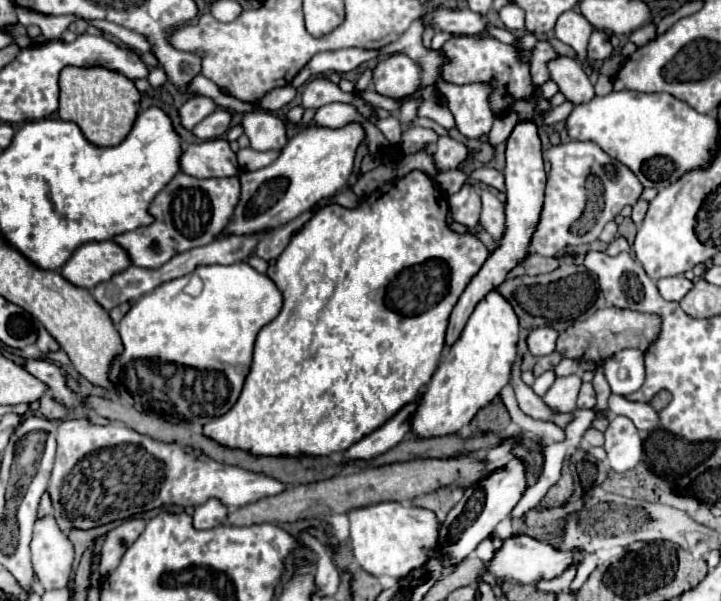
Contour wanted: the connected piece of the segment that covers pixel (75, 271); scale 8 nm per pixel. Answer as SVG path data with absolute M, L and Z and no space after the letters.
M114 240L82 244L62 266L62 276L74 286L92 290L132 264L128 252Z

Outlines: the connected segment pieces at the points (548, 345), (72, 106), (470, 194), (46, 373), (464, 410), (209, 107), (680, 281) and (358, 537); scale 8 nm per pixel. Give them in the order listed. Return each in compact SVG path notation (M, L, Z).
M550 326L536 328L528 336L528 350L534 356L548 356L556 350L556 338L558 338L558 330L554 330Z
M66 66L60 72L60 108L58 114L62 120L76 122L84 136L96 146L116 146L132 130L140 108L140 92L130 78L120 72L92 66L78 68Z
M464 184L460 192L452 194L448 200L448 206L450 206L450 216L456 222L466 224L468 228L474 228L478 224L482 202L480 202L478 190L472 184Z
M32 358L32 360L24 362L24 368L30 374L34 374L38 380L42 380L42 382L46 382L50 386L50 394L54 396L54 400L58 400L58 402L62 402L66 406L72 404L74 392L66 386L66 376L56 364L48 362L48 360L34 360Z
M496 288L490 290L474 308L472 316L468 318L456 344L444 350L442 360L438 364L438 370L434 372L432 380L428 382L426 392L422 396L422 402L412 418L414 434L420 438L446 436L446 434L460 432L466 424L470 424L470 420L476 416L476 412L480 408L488 406L498 396L498 392L510 382L512 362L514 362L516 352L518 352L518 336L520 336L520 324L518 324L518 316L514 314L514 308Z
M192 96L182 108L180 108L180 120L184 128L194 128L198 122L202 122L206 116L210 116L218 104L208 96Z
M672 276L658 280L658 290L664 300L682 300L692 290L692 286L694 282L688 280L686 276Z
M380 502L368 508L352 510L350 516L350 542L356 562L374 576L406 578L412 570L422 568L430 558L440 558L438 548L440 522L432 510L418 506L402 506L400 502Z

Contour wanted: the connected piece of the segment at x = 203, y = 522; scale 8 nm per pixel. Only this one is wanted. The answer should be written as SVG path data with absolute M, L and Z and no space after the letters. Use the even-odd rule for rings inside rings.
M212 498L212 500L204 502L204 504L200 504L200 506L194 510L194 516L192 516L192 518L194 518L194 528L198 528L198 530L208 530L208 528L220 526L220 524L226 522L226 518L228 518L228 508L226 508L220 500Z

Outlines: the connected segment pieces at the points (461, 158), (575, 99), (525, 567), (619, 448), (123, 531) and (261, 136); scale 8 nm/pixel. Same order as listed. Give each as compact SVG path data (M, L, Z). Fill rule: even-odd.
M440 136L436 152L432 154L436 160L436 166L440 170L448 170L448 168L458 168L462 162L466 162L466 158L470 156L470 148L462 142L456 142L454 138Z
M556 56L548 60L548 70L552 80L558 84L560 92L570 100L574 106L586 104L595 96L594 86L590 84L584 68L566 56Z
M518 534L518 536L508 536L502 540L502 546L494 550L494 556L490 562L486 562L486 570L502 580L510 580L514 584L536 584L540 580L552 580L558 578L562 572L566 572L574 562L580 564L580 550L566 550L566 548L556 548L544 540L532 538L528 534Z
M614 416L608 424L608 430L604 432L604 438L604 450L608 454L612 470L628 472L640 462L642 436L630 418Z
M128 518L106 534L106 540L102 544L102 560L98 566L98 572L102 576L108 576L116 570L122 554L138 540L144 528L146 528L144 518Z
M250 112L242 120L244 132L250 138L250 148L258 152L284 148L288 142L286 138L286 124L270 112Z

